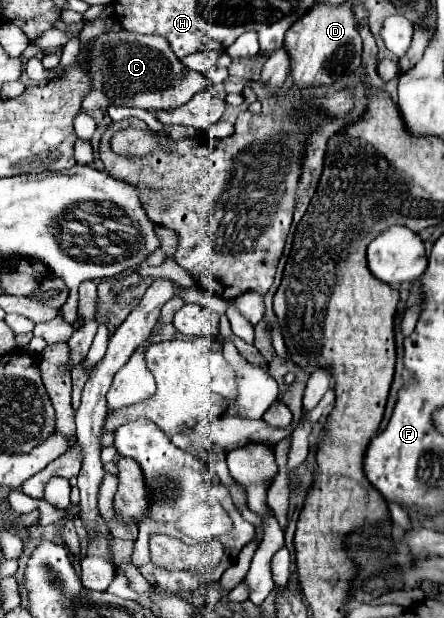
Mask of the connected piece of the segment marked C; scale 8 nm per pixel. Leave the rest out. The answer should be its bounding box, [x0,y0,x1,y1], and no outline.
[82,32,210,112]

